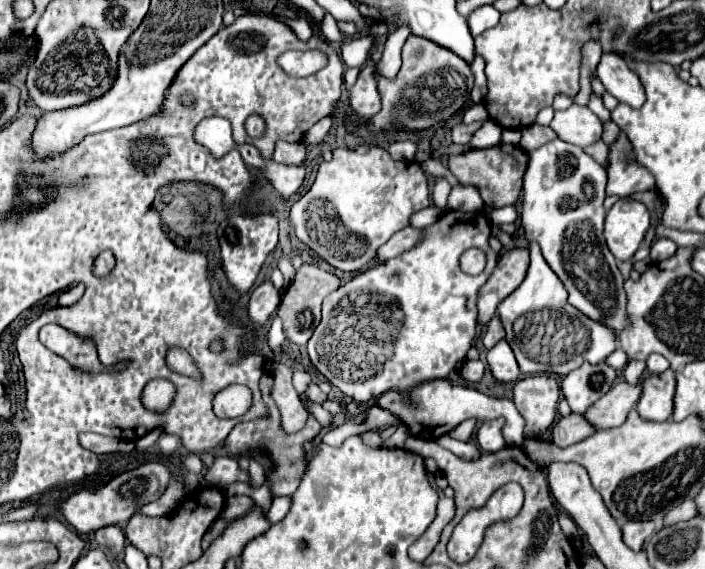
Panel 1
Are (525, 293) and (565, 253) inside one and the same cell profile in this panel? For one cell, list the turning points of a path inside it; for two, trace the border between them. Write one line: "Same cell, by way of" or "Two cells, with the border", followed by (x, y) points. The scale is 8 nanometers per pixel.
Two cells, with the border (537, 243), (540, 245), (542, 256), (550, 265), (550, 268), (554, 270), (556, 276), (560, 278), (567, 291)

